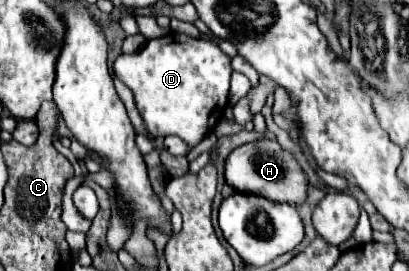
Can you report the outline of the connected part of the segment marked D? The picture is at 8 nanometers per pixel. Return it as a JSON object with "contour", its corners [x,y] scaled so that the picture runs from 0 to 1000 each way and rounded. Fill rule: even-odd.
{"contour":[[[416,118],[401,140],[362,148],[333,199],[289,207],[279,273],[323,332],[352,472],[372,509],[425,494],[474,546],[523,480],[557,391],[567,273],[562,207],[553,207],[518,148]]]}

